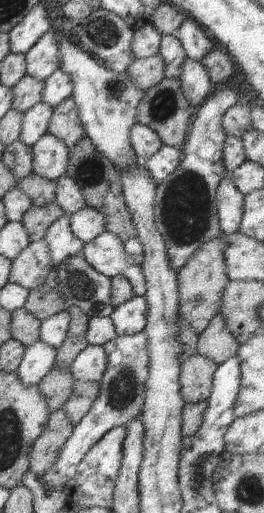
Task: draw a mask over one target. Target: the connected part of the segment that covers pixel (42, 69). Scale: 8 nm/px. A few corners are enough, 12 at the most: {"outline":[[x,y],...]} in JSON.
{"outline":[[54,30],[25,53],[26,74],[43,82],[60,67]]}

